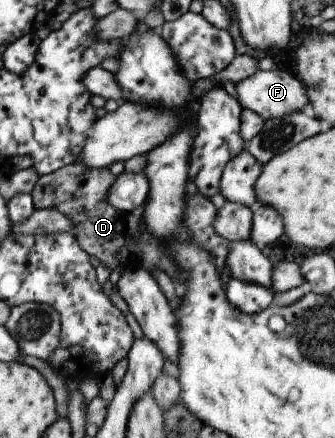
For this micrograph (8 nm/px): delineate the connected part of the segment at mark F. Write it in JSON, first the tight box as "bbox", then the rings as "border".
{"bbox":[235,69,309,121],"border":[[[280,69],[258,70],[248,78],[237,83],[235,90],[238,94],[241,108],[253,110],[264,121],[266,119],[288,115],[291,112],[300,111],[301,108],[304,108],[309,103],[305,86],[296,80],[291,73]]]}

